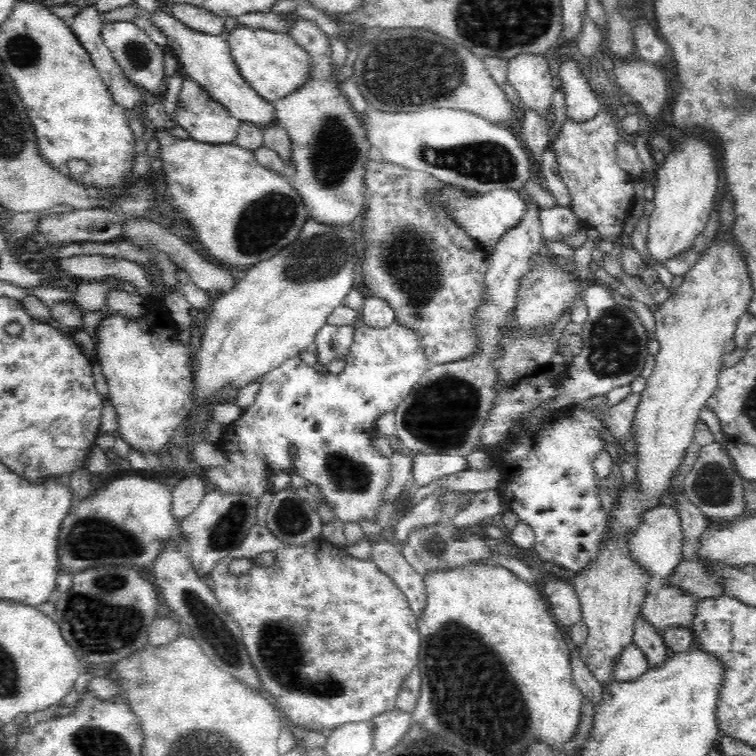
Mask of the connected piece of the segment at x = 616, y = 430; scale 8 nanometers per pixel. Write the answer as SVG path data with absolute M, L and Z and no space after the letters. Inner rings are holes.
M629 394L624 400L614 406L609 406L606 410L606 423L610 427L610 433L619 442L626 441L632 433L640 395Z

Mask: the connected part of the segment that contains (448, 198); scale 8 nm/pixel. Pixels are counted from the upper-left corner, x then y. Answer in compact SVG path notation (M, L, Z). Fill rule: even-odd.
M446 183L446 186L438 186L432 192L426 192L426 199L432 207L444 207L446 211L450 212L450 216L452 216L450 219L458 221L468 231L472 241L478 247L486 249L488 255L495 251L502 235L505 235L505 232L513 229L513 226L519 223L526 210L526 200L522 193L510 188L497 188L484 194L473 194L468 189L461 190L461 187L448 186L448 183ZM452 188L458 188L458 190L452 190Z

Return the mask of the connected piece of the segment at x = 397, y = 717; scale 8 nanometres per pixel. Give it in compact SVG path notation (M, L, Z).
M398 708L388 709L371 719L373 722L373 748L379 753L394 748L413 725L413 716Z

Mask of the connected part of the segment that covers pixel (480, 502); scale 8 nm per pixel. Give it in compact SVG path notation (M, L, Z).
M498 490L480 491L471 495L471 501L464 510L458 511L452 520L456 527L476 529L478 522L484 518L502 516L507 510L502 503Z

